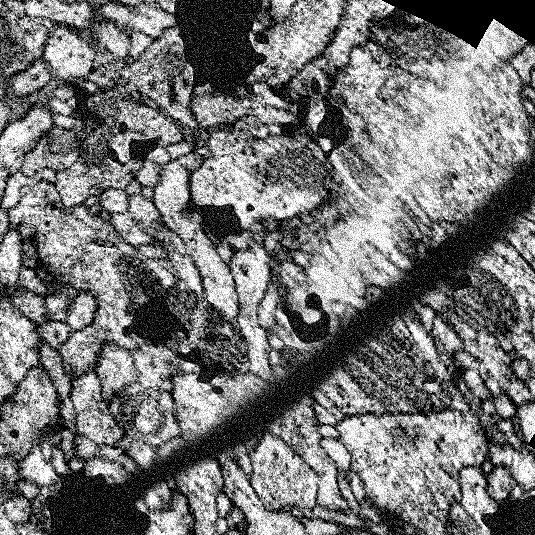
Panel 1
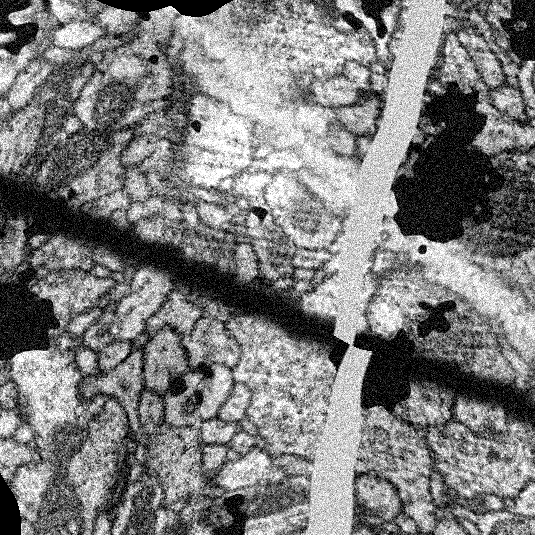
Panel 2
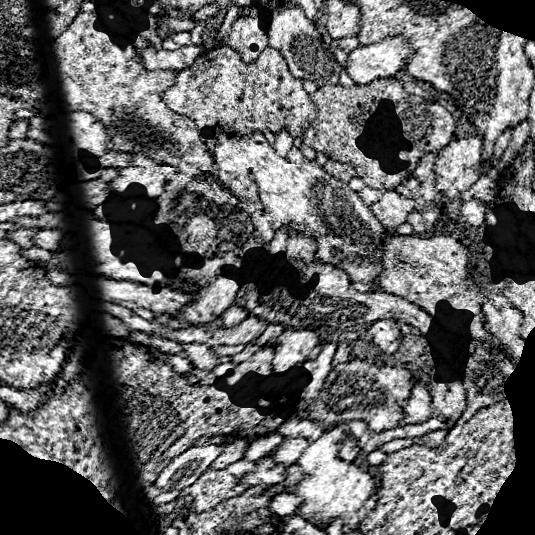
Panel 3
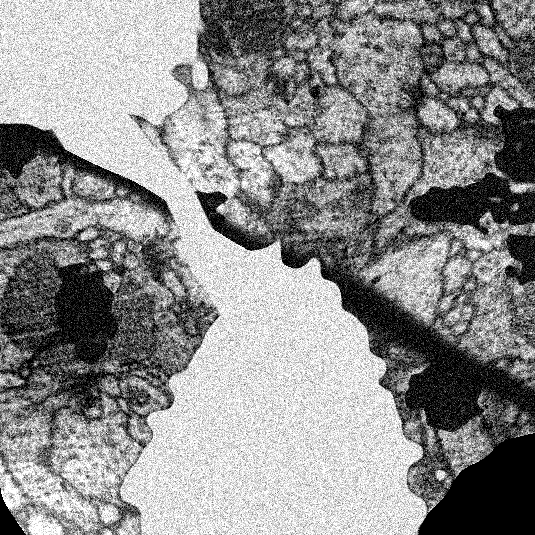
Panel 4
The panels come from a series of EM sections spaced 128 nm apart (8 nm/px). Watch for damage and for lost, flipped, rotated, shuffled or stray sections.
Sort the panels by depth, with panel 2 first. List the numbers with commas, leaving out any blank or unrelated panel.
2, 1, 4, 3

